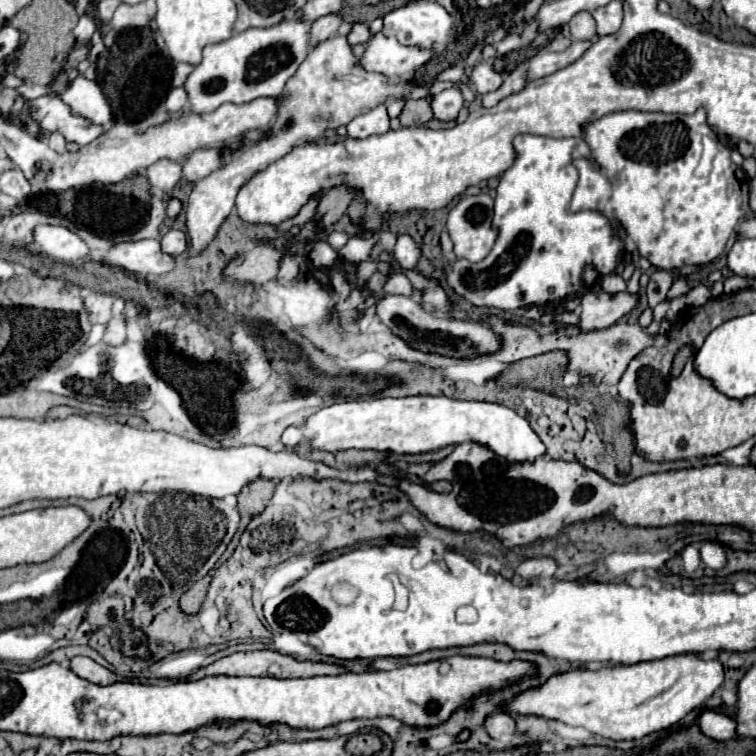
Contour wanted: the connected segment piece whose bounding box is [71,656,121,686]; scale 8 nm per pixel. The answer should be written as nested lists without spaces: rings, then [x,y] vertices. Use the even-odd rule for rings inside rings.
[[[85,656],[73,658],[71,660],[71,670],[77,676],[81,676],[81,678],[93,682],[93,684],[99,684],[99,686],[109,686],[109,684],[115,684],[115,682],[121,682],[121,676],[109,672],[107,668],[103,668],[101,664],[97,664],[95,660],[85,658]]]

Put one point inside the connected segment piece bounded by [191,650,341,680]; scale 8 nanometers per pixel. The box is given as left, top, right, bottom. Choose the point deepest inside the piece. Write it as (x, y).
(259, 662)

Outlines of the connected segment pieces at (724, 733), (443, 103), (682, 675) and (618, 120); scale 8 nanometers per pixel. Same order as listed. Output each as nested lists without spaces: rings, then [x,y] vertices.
[[[703,710],[699,714],[699,728],[705,736],[713,740],[729,740],[735,736],[737,722],[725,714],[717,714],[713,710]]]
[[[447,88],[439,94],[435,94],[431,98],[431,108],[433,108],[433,116],[441,122],[445,120],[455,120],[459,110],[463,108],[463,96],[459,88]]]
[[[677,654],[663,660],[639,662],[631,666],[613,666],[613,668],[601,666],[597,670],[573,668],[549,676],[547,682],[537,688],[519,692],[517,696],[513,696],[511,702],[503,704],[501,710],[507,714],[541,716],[541,718],[565,722],[569,726],[583,726],[589,732],[611,740],[635,740],[677,724],[687,712],[703,704],[723,684],[723,678],[725,678],[723,664],[719,660],[703,660],[699,654]]]
[[[627,110],[627,112],[615,112],[615,114],[607,114],[595,122],[589,122],[587,126],[583,126],[583,138],[591,150],[591,154],[587,158],[577,158],[573,160],[573,166],[579,170],[579,184],[575,188],[573,200],[571,200],[571,210],[595,210],[599,214],[603,214],[609,220],[617,220],[627,236],[633,240],[639,256],[647,258],[653,266],[661,268],[661,270],[673,270],[673,268],[683,268],[683,266],[701,266],[701,264],[709,264],[715,258],[719,258],[727,246],[729,236],[735,232],[735,228],[739,226],[739,222],[745,218],[745,214],[751,214],[749,208],[749,178],[747,178],[747,186],[745,186],[745,176],[741,172],[741,168],[737,168],[729,156],[729,148],[725,148],[723,144],[719,144],[719,154],[713,160],[713,170],[709,176],[699,178],[695,176],[695,166],[699,164],[699,154],[701,154],[701,138],[703,136],[715,136],[713,130],[707,126],[705,120],[705,110],[697,110],[695,114],[663,114],[663,112],[637,112],[637,110]]]

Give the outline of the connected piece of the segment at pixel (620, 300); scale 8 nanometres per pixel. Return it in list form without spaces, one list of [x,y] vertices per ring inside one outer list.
[[[587,292],[583,296],[577,328],[583,332],[605,330],[615,322],[619,322],[635,304],[637,304],[637,296],[629,292],[617,292],[617,294]]]

